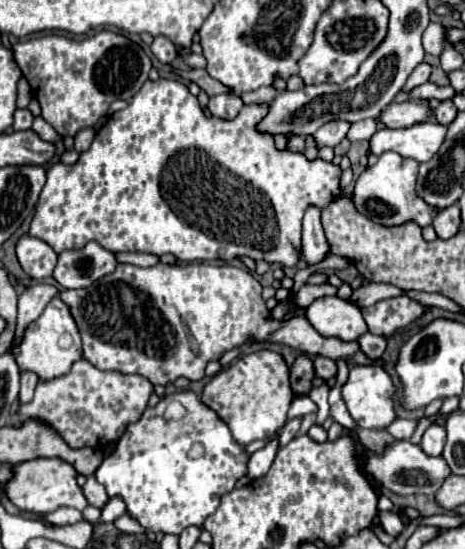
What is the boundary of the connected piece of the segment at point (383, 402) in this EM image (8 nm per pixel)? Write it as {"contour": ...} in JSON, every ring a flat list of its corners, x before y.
{"contour":[[353,366,349,372,349,380,343,386,343,400,347,404,349,414,357,420,361,428,385,430,389,424,397,420,395,392,397,392,397,386,393,378,381,366]]}

